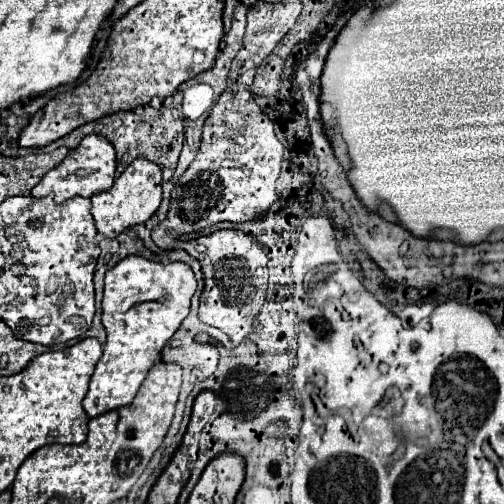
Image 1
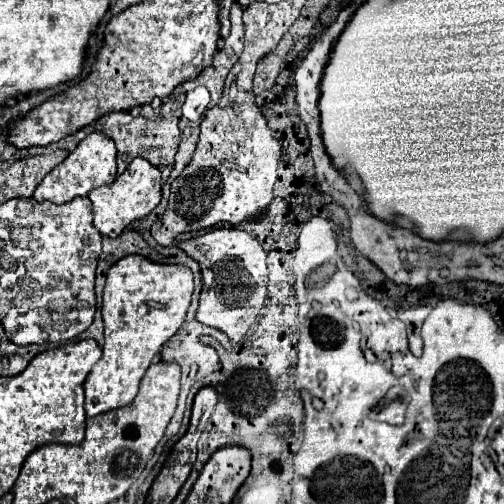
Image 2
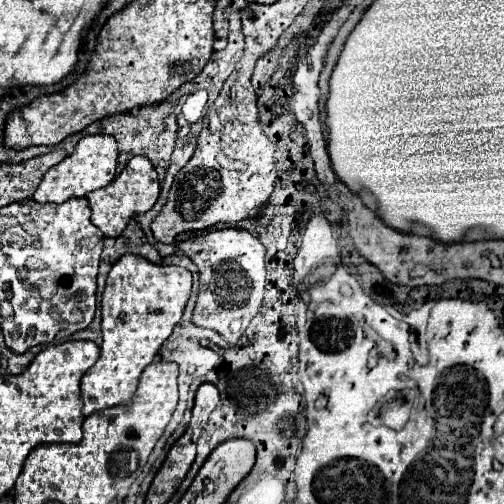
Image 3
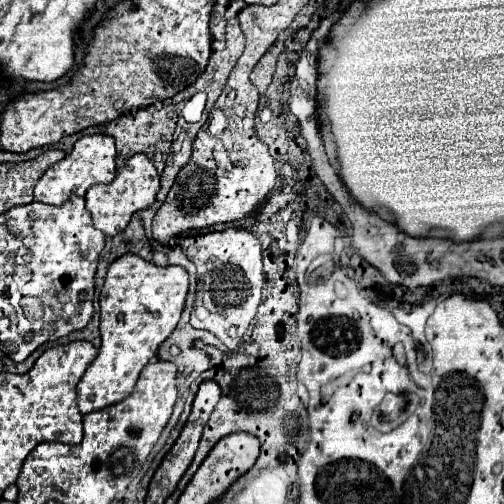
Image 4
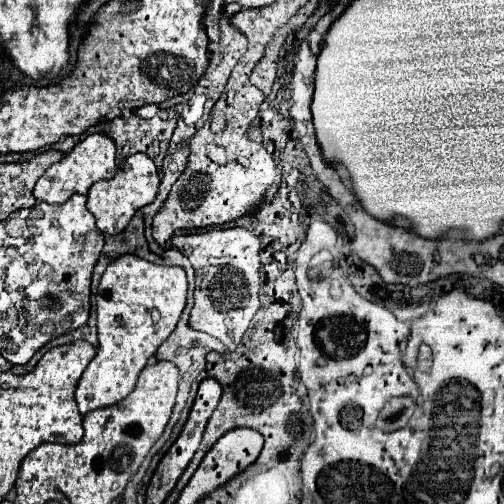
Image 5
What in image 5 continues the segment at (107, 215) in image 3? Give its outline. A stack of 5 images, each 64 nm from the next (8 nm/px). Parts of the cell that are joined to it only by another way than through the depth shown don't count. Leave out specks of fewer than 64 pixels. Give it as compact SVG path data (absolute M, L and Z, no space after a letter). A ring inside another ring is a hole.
M134 154L124 160L124 164L118 168L114 178L96 182L90 188L86 206L94 214L102 234L120 234L120 230L128 226L136 210L150 204L156 198L158 186L160 186L160 176L158 176L154 162L146 154Z

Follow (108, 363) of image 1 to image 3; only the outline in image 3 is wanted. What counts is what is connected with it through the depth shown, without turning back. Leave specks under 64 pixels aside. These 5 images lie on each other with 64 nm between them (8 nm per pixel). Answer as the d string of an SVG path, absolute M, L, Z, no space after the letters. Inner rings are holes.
M124 254L112 268L102 294L102 348L96 364L82 376L82 414L90 416L110 406L128 402L142 370L154 360L162 342L180 322L190 298L192 274L182 266L152 264L142 256Z

